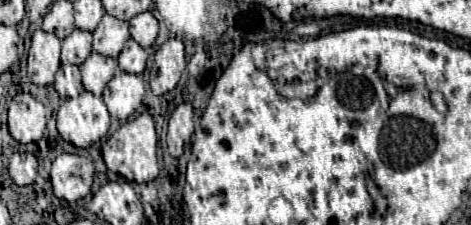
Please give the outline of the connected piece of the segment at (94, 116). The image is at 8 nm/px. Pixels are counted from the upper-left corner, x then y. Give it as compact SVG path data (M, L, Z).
M82 92L76 98L68 98L58 108L58 132L60 136L80 148L88 148L106 136L110 126L110 114L102 98L92 92Z

